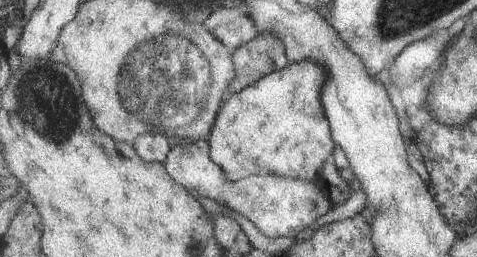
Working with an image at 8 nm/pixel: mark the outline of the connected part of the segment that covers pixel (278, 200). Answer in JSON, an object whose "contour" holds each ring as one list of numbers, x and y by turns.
{"contour":[[208,138,199,141,173,144,166,162,162,164,182,186,185,186,196,198,210,198,248,218,265,236,297,237,302,229,314,224,320,216,330,212,330,185,325,179,307,181,282,175,250,175,239,181,226,178,222,166,218,166,211,157]]}

